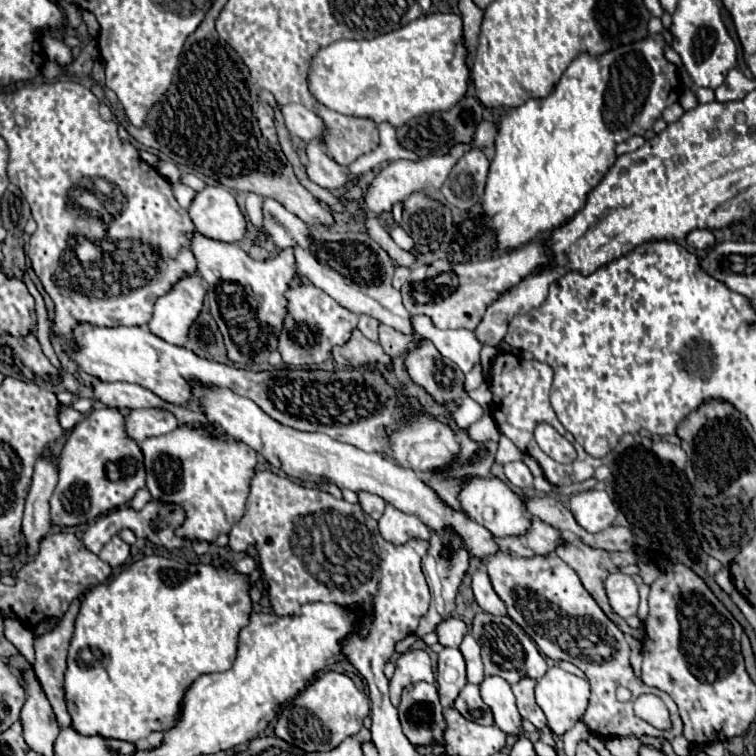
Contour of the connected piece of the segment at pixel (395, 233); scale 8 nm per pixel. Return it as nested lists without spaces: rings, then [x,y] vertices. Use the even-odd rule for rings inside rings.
[[[393,228],[391,230],[391,238],[395,240],[395,244],[399,246],[399,248],[403,248],[403,250],[407,250],[407,252],[411,252],[413,250],[413,240],[411,240],[411,236],[403,230],[403,228]]]

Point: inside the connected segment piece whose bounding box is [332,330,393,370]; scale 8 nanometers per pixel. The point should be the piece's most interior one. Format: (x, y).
(359, 351)

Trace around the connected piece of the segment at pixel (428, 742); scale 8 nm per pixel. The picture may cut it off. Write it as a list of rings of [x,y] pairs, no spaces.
[[[427,682],[407,686],[399,704],[399,722],[403,734],[415,748],[441,744],[445,734],[445,716],[441,712],[437,688]]]

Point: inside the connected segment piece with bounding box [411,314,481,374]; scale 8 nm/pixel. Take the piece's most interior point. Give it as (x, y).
(461, 346)

